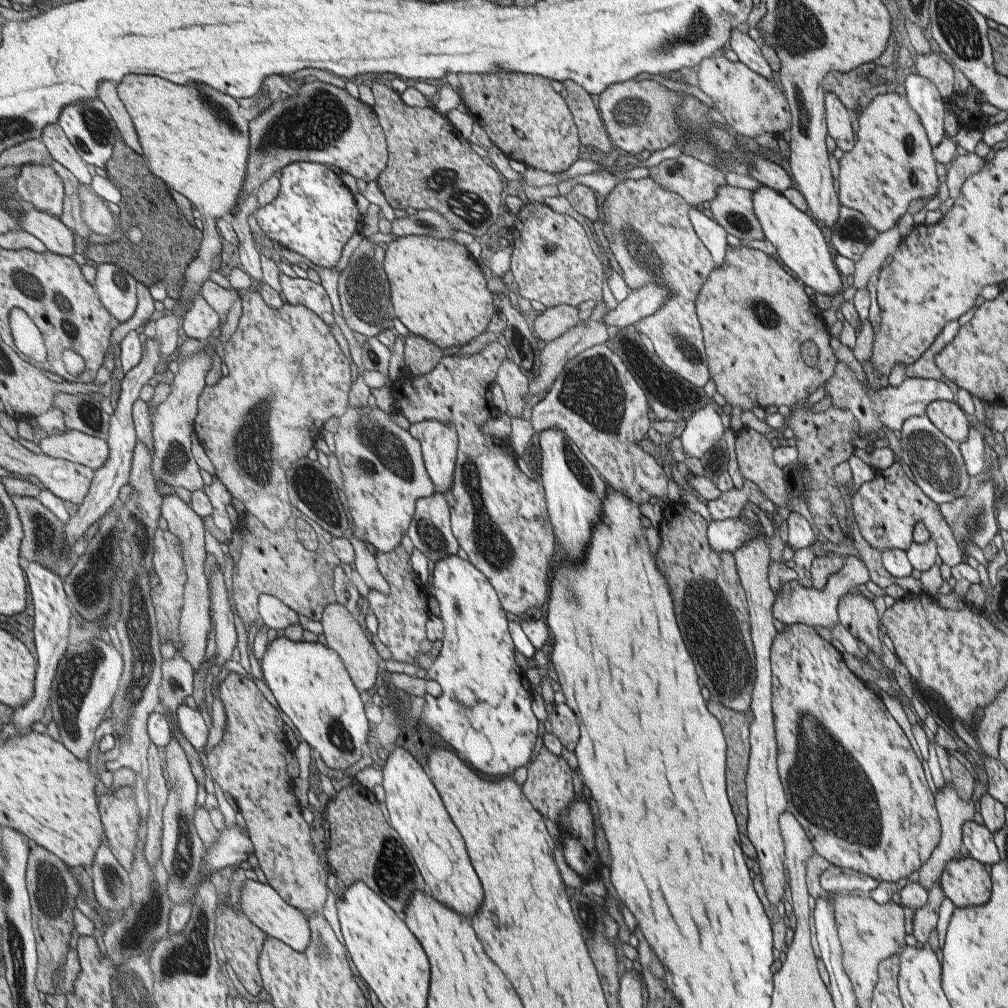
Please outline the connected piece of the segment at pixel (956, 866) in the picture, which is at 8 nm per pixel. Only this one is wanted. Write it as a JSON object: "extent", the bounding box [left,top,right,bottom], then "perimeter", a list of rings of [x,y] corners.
{"extent":[940,856,992,908],"perimeter":[[[969,856],[948,860],[940,874],[943,894],[961,908],[985,904],[992,888],[985,867]]]}

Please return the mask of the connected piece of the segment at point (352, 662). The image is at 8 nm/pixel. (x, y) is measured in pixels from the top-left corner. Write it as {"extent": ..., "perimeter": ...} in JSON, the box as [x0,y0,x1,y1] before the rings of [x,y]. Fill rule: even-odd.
{"extent":[321,602,380,690],"perimeter":[[[335,602],[325,609],[321,623],[326,645],[341,655],[348,671],[352,674],[355,688],[369,690],[373,686],[373,682],[376,681],[377,661],[380,660],[380,657],[373,649],[372,642],[369,642],[367,636],[365,636],[365,632],[359,626],[359,622],[356,621],[355,613],[352,613],[344,604]]]}

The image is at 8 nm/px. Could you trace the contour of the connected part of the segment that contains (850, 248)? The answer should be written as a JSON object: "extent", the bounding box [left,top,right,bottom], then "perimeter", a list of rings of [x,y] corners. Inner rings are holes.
{"extent":[830,205,878,262],"perimeter":[[[840,205],[837,220],[830,227],[833,248],[845,258],[857,262],[866,246],[878,235],[865,217],[853,208]]]}

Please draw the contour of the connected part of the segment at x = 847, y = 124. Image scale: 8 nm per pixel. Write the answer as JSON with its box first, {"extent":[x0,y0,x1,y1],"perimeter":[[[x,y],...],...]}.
{"extent":[825,94,853,153],"perimeter":[[[835,94],[825,95],[826,125],[828,134],[835,142],[836,148],[847,153],[853,149],[853,130],[851,129],[851,113]]]}

